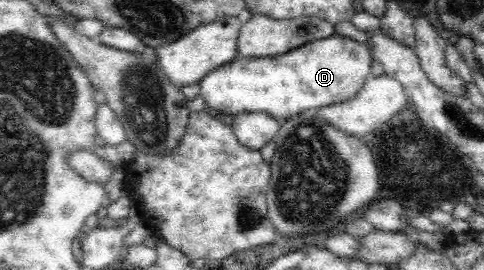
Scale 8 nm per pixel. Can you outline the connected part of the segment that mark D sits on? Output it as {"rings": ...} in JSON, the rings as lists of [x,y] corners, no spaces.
{"rings":[[[335,34],[328,36],[327,39],[316,40],[303,47],[295,48],[283,55],[261,59],[235,57],[229,63],[208,71],[207,75],[200,79],[199,85],[206,107],[229,120],[243,112],[261,112],[283,123],[307,109],[317,110],[331,104],[343,103],[357,95],[365,80],[371,75],[371,63],[369,48],[354,39]]]}

